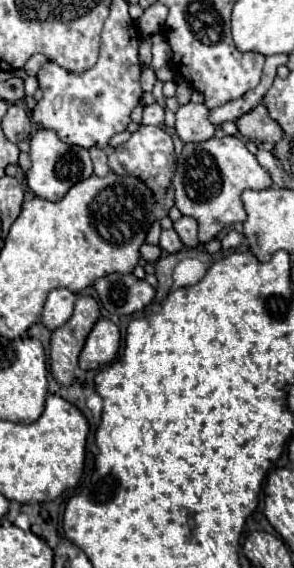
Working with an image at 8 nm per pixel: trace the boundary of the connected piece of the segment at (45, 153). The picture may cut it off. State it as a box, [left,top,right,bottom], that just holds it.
[28,129,94,201]

